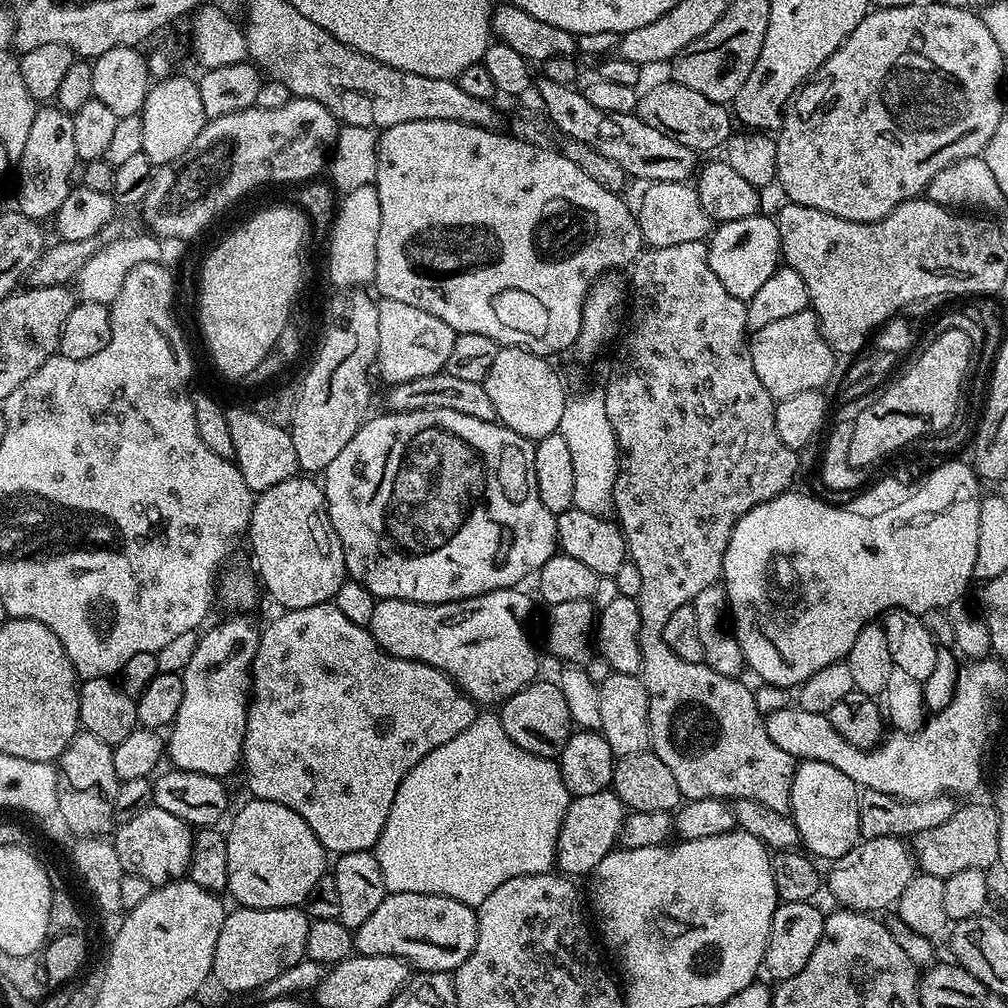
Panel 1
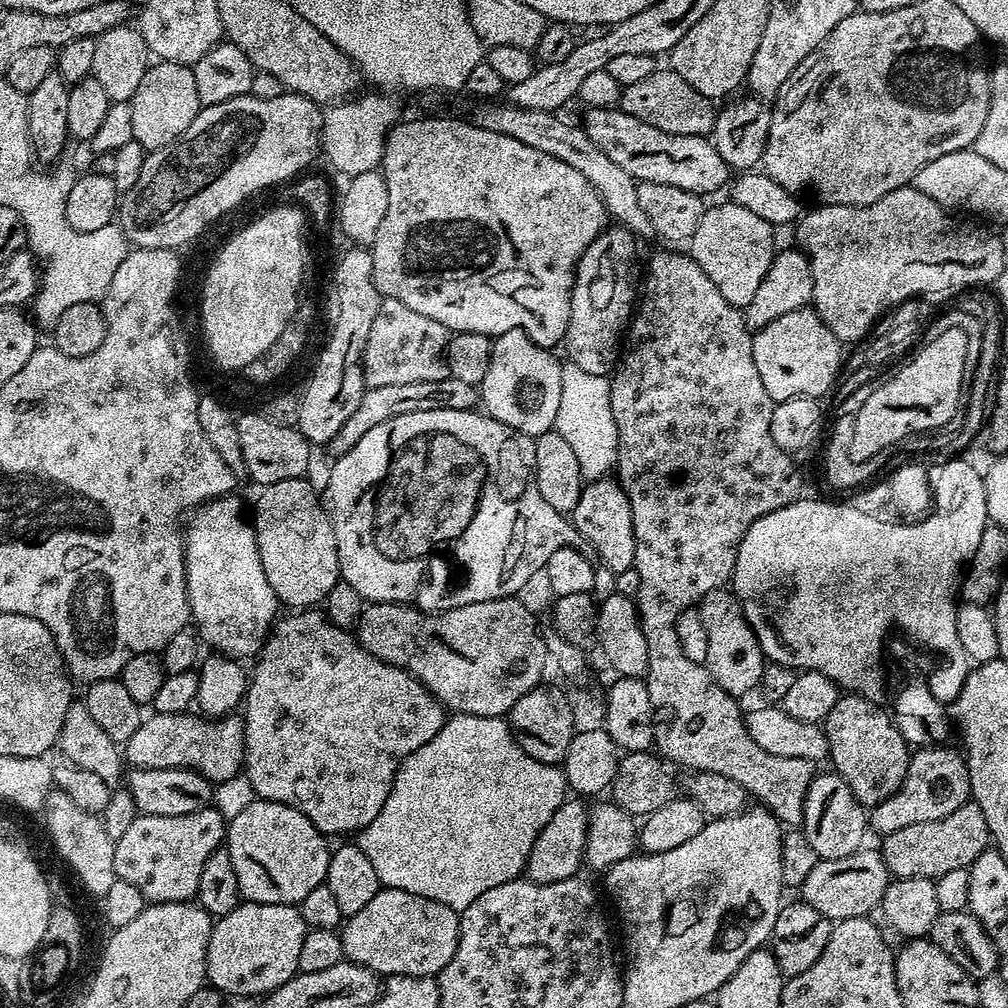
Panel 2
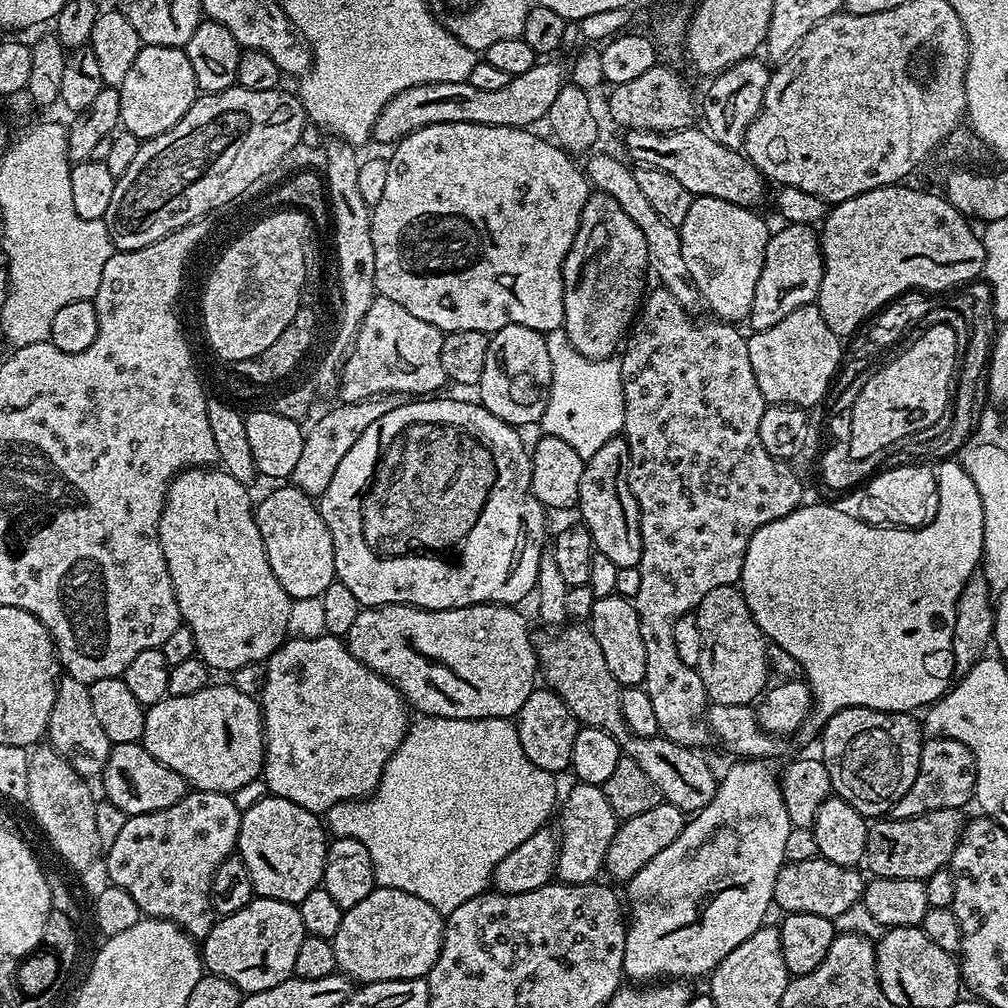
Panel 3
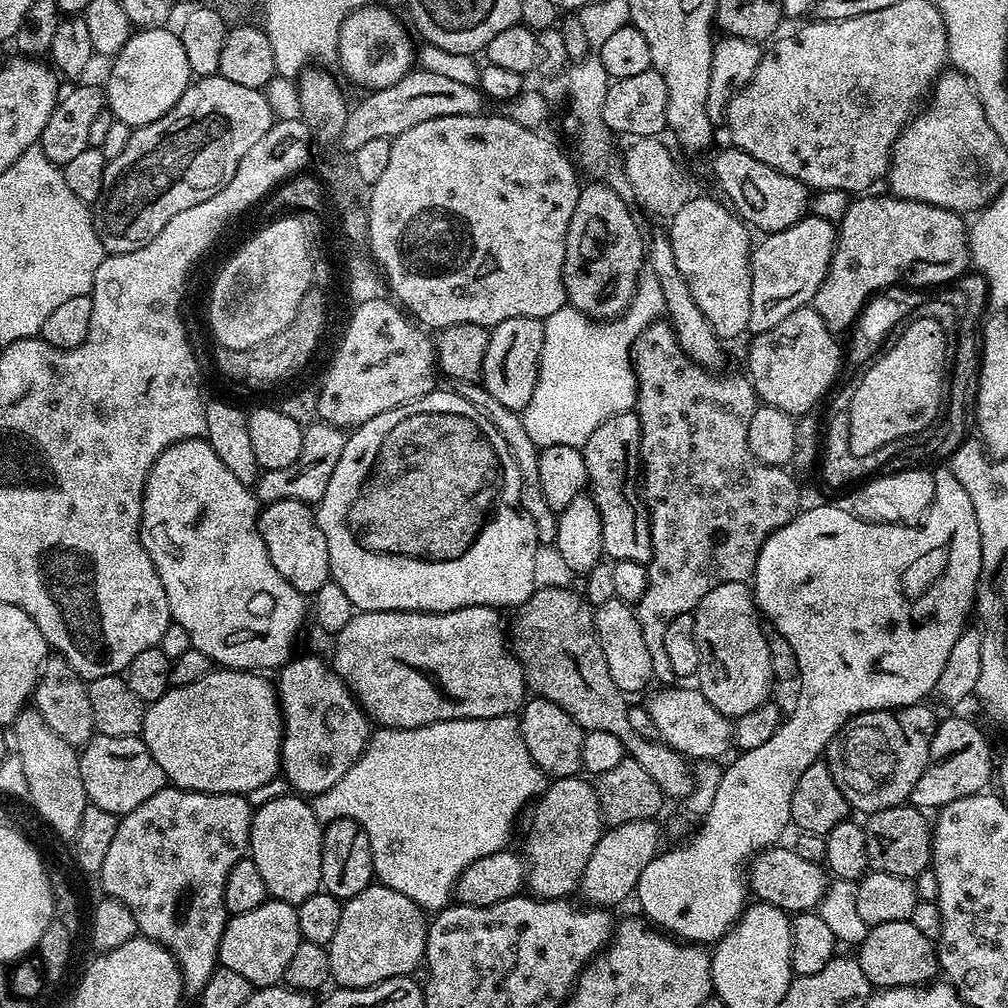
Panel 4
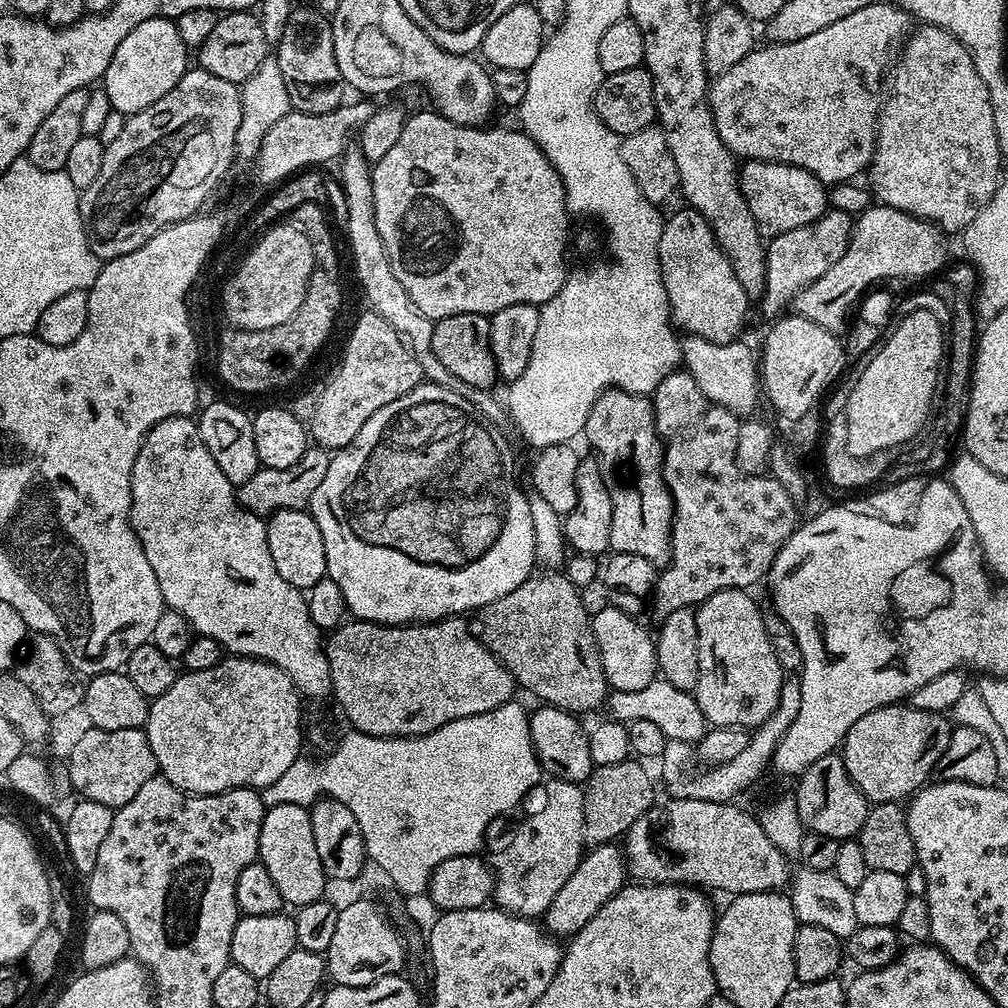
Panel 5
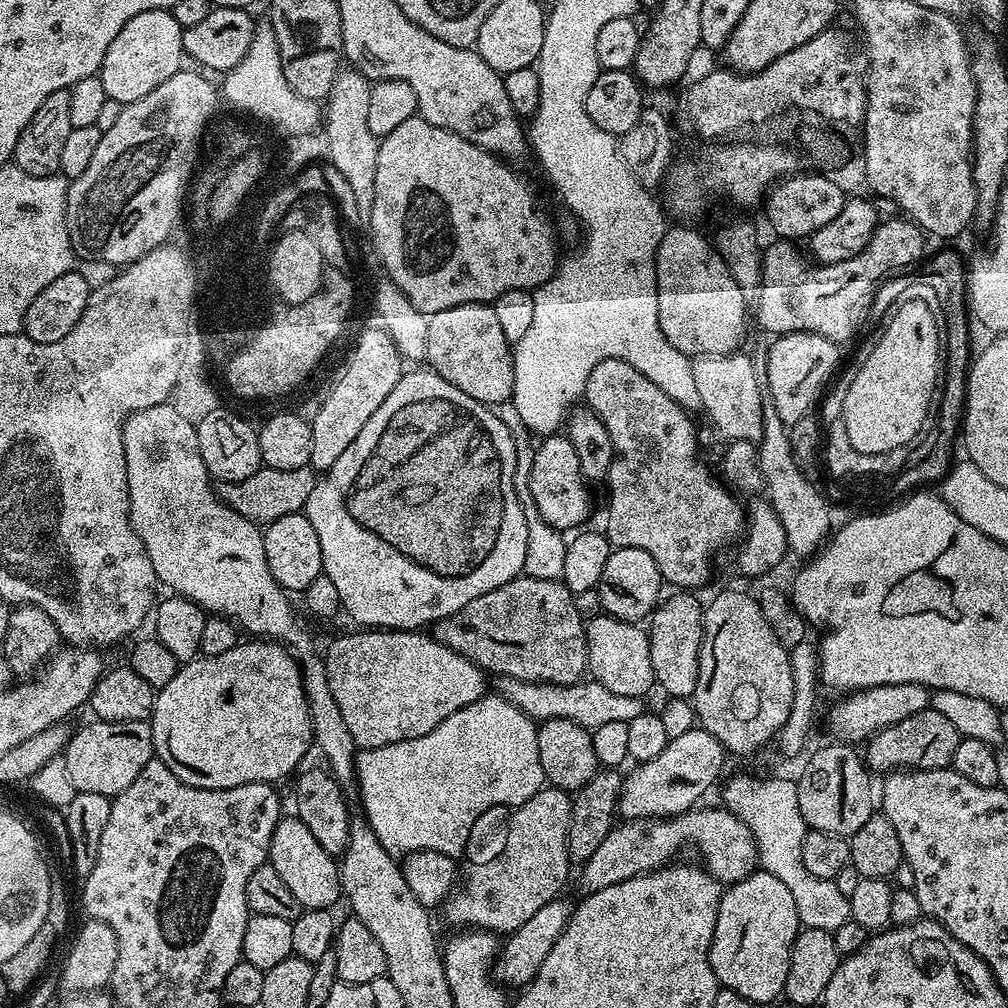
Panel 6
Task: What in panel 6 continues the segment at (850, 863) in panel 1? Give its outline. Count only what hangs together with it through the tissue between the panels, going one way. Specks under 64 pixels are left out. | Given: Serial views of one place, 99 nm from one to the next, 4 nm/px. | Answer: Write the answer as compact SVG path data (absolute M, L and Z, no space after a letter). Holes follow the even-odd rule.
M723 806L704 807L691 808L689 812L683 812L681 816L653 818L651 820L625 819L623 822L617 823L612 832L606 834L606 838L599 844L598 850L594 850L594 854L590 854L590 858L579 869L581 893L587 894L606 890L606 886L621 884L635 876L646 876L649 872L656 871L657 868L663 868L673 863L679 857L676 855L683 848L693 848L700 855L698 860L703 868L724 886L737 884L742 878L749 876L751 872L757 871L758 861L754 834L750 834L746 822L742 822L742 818L730 814L727 808Z

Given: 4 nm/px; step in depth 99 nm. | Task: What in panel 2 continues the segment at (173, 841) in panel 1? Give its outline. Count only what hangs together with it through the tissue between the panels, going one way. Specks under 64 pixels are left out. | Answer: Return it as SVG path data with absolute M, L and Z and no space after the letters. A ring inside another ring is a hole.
M214 807L194 810L194 814L177 816L137 815L122 838L114 841L116 878L142 890L145 901L154 904L179 904L191 901L198 890L198 878L206 858L226 840L226 821Z

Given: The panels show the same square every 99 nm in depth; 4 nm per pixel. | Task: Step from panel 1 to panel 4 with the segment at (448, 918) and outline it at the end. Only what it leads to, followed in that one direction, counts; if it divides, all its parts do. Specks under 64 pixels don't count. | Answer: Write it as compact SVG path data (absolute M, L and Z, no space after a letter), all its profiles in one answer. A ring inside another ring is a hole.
M373 882L366 890L343 901L343 905L342 919L334 929L334 938L330 938L330 942L326 945L330 962L328 975L333 981L337 980L335 983L339 987L369 988L390 978L412 976L415 968L425 963L424 951L429 921L426 919L424 909L410 902L406 894L398 894L398 890L390 890L385 884Z

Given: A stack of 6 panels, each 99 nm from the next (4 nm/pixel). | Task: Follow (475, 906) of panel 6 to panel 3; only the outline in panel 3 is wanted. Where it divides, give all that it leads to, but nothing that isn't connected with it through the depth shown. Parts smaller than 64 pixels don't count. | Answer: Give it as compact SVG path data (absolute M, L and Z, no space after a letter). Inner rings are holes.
M579 782L573 785L558 808L560 853L556 859L555 879L562 884L591 884L605 867L604 859L610 850L610 842L614 842L618 817L601 785Z

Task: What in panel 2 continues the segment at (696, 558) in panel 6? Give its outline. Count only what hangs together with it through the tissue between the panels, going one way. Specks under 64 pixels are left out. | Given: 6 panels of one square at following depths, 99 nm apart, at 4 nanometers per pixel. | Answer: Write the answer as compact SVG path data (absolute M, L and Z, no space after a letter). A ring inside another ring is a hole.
M619 479L587 481L580 489L578 506L574 506L570 514L570 524L573 529L580 531L582 539L588 540L587 547L596 553L597 561L610 571L618 573L635 565L634 518Z

